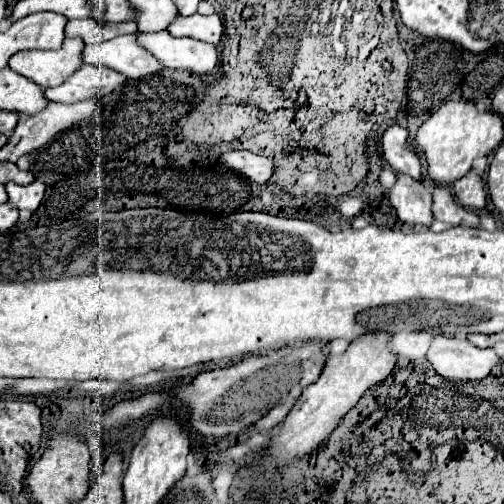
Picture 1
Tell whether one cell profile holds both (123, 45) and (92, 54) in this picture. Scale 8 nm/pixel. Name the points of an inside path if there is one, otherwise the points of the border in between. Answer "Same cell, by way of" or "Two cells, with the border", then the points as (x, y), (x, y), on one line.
Same cell, by way of (108, 48)

